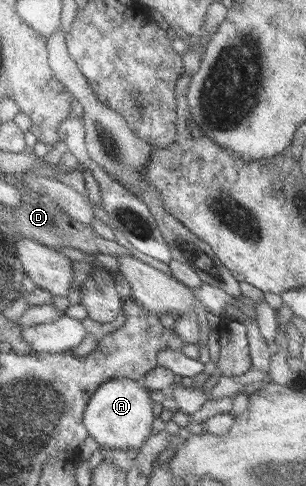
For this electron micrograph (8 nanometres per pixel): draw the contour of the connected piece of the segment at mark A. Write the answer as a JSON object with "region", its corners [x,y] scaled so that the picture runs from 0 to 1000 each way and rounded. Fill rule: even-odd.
{"region":[[[379,778],[333,790],[301,815],[278,842],[275,874],[288,881],[294,899],[333,922],[454,926],[503,893],[507,858],[507,827],[464,786]]]}

